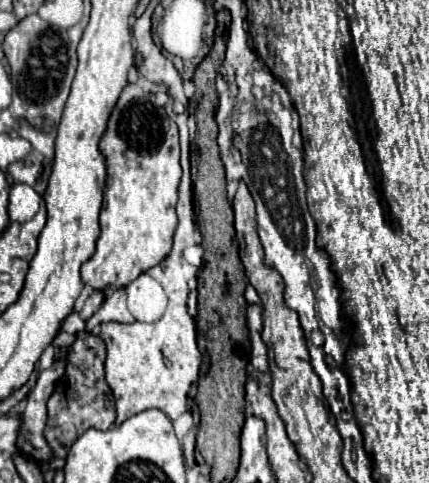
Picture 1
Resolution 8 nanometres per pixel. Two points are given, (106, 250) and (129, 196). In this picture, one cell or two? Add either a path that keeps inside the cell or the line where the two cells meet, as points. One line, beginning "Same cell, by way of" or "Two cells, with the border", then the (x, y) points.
Same cell, by way of (115, 223)

